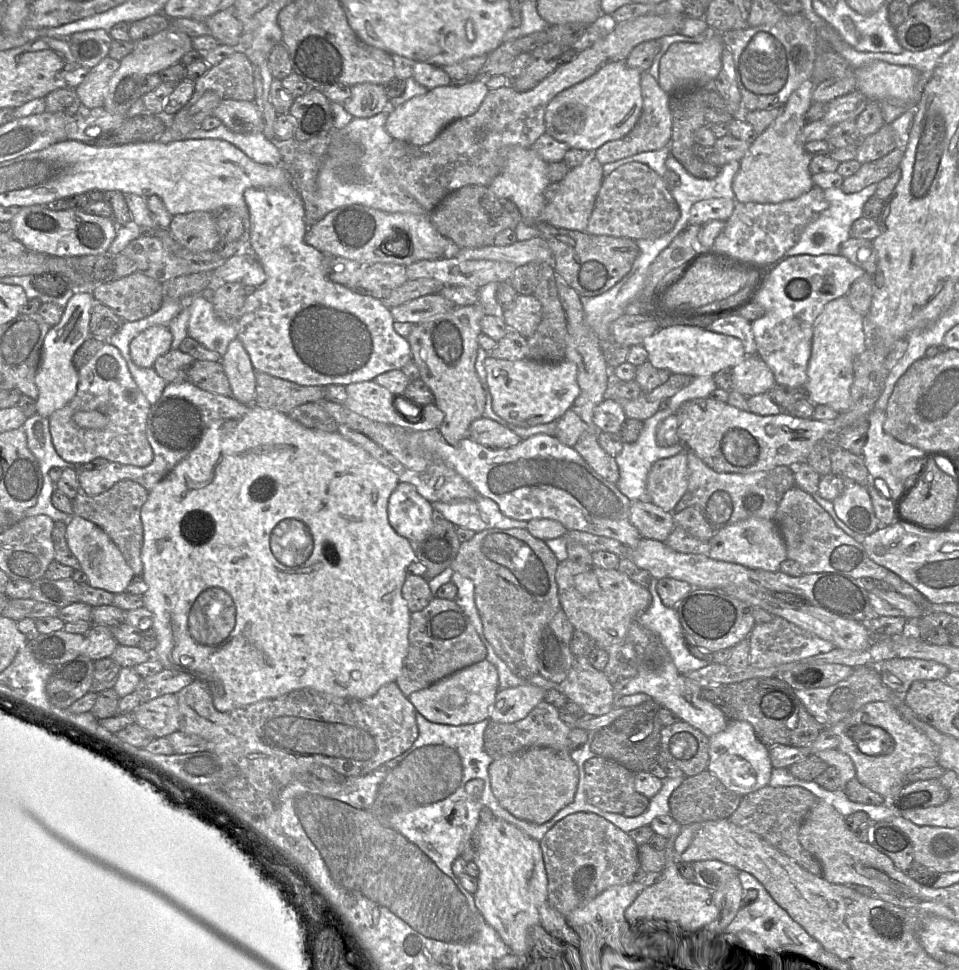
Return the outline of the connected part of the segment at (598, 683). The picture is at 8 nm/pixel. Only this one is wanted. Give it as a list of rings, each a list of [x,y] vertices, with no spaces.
[[[576,656],[566,679],[558,685],[568,701],[577,703],[586,715],[602,716],[614,708],[613,683],[596,670],[587,657]]]

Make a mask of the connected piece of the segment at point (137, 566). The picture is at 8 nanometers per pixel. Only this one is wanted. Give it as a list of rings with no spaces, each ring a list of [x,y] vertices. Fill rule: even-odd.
[[[121,480],[99,495],[89,496],[79,492],[72,501],[73,515],[100,527],[116,544],[134,574],[141,576],[143,573],[141,551],[144,537],[140,512],[148,494],[149,491],[137,482]]]

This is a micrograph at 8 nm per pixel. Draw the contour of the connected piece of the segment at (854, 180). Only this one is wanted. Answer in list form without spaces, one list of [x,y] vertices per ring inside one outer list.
[[[895,148],[878,160],[862,164],[855,174],[844,179],[841,189],[847,194],[852,194],[871,184],[877,184],[900,168],[903,156],[904,149]]]

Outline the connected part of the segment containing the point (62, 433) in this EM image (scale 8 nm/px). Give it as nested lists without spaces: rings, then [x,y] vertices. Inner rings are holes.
[[[105,343],[78,369],[78,374],[77,393],[73,400],[48,418],[58,455],[73,465],[83,465],[96,458],[137,467],[149,465],[154,455],[147,440],[146,425],[152,405],[134,381],[120,351],[114,345]],[[78,411],[99,411],[107,416],[108,425],[103,429],[82,428],[73,420]]]

